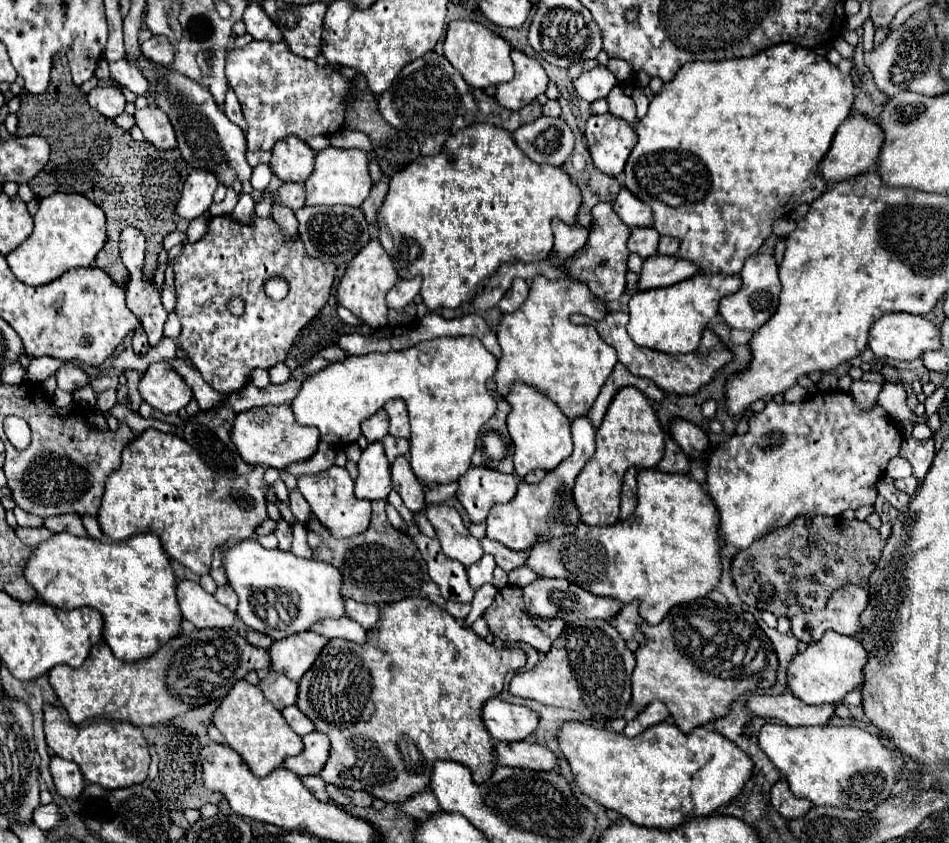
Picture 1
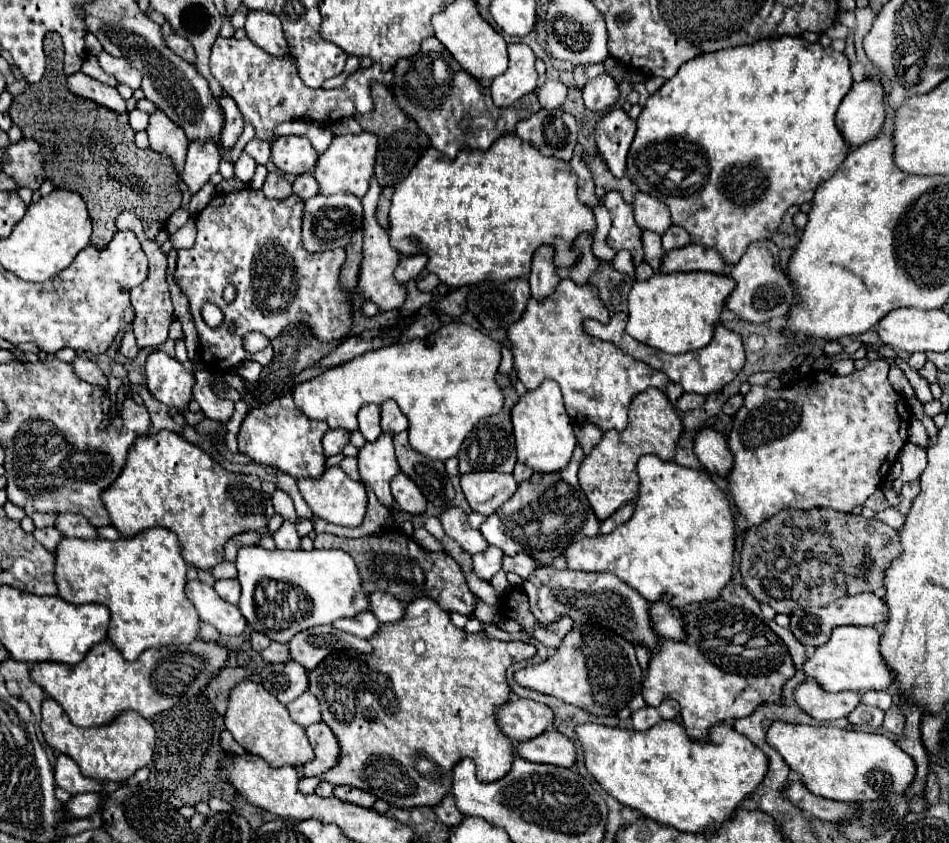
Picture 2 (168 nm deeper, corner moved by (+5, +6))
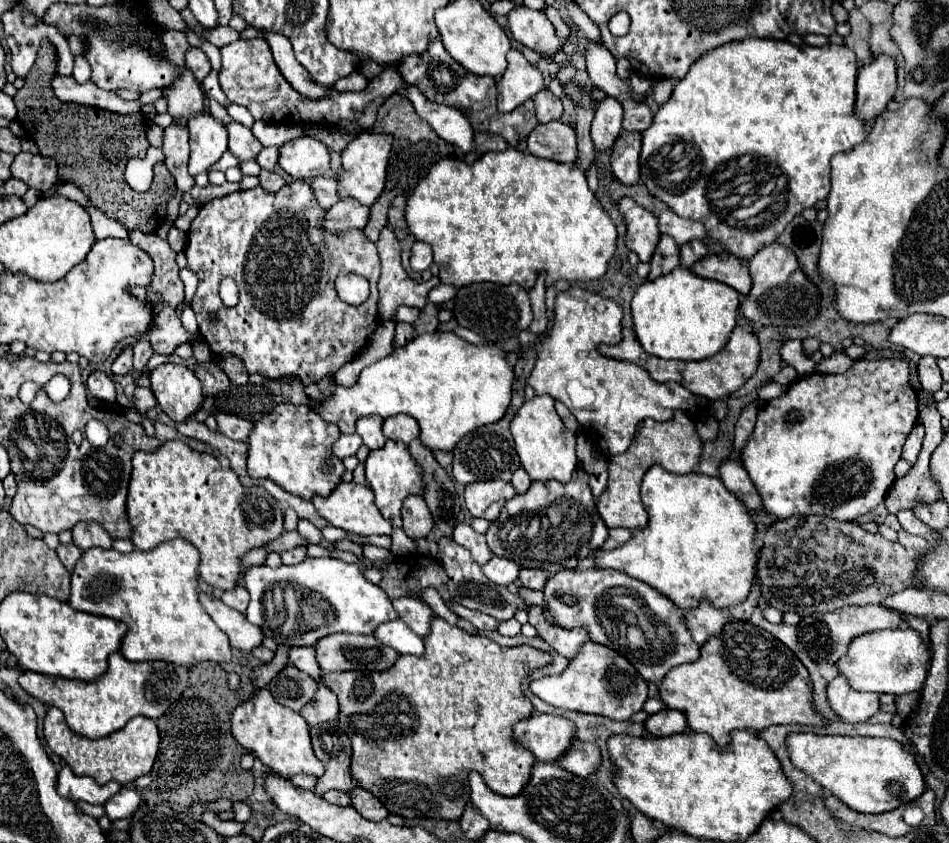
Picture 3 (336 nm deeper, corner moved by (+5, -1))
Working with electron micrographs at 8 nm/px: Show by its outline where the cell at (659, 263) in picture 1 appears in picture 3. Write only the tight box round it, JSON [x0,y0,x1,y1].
[690,252,750,294]

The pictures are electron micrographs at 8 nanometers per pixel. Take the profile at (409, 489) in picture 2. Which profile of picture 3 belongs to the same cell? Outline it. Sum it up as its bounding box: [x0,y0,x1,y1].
[402,496,432,538]

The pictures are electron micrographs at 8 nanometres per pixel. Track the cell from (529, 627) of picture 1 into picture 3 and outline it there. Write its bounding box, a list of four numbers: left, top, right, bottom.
[528,606,588,658]

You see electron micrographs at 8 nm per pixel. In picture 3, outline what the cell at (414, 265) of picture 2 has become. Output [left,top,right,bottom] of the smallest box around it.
[410,242,432,272]

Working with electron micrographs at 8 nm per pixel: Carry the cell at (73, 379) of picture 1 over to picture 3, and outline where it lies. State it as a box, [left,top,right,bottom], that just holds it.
[86,370,116,404]

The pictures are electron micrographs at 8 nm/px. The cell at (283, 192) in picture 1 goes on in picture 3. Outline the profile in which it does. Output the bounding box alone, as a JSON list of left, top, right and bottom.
[310,176,338,210]

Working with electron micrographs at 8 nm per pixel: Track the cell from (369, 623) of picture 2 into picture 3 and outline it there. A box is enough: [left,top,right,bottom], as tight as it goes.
[374,620,424,654]

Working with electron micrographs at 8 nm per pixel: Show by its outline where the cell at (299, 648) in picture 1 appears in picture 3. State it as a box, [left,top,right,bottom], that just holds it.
[314,634,398,674]

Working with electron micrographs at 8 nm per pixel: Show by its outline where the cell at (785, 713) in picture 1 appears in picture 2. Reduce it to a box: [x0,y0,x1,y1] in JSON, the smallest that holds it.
[794,681,860,721]

